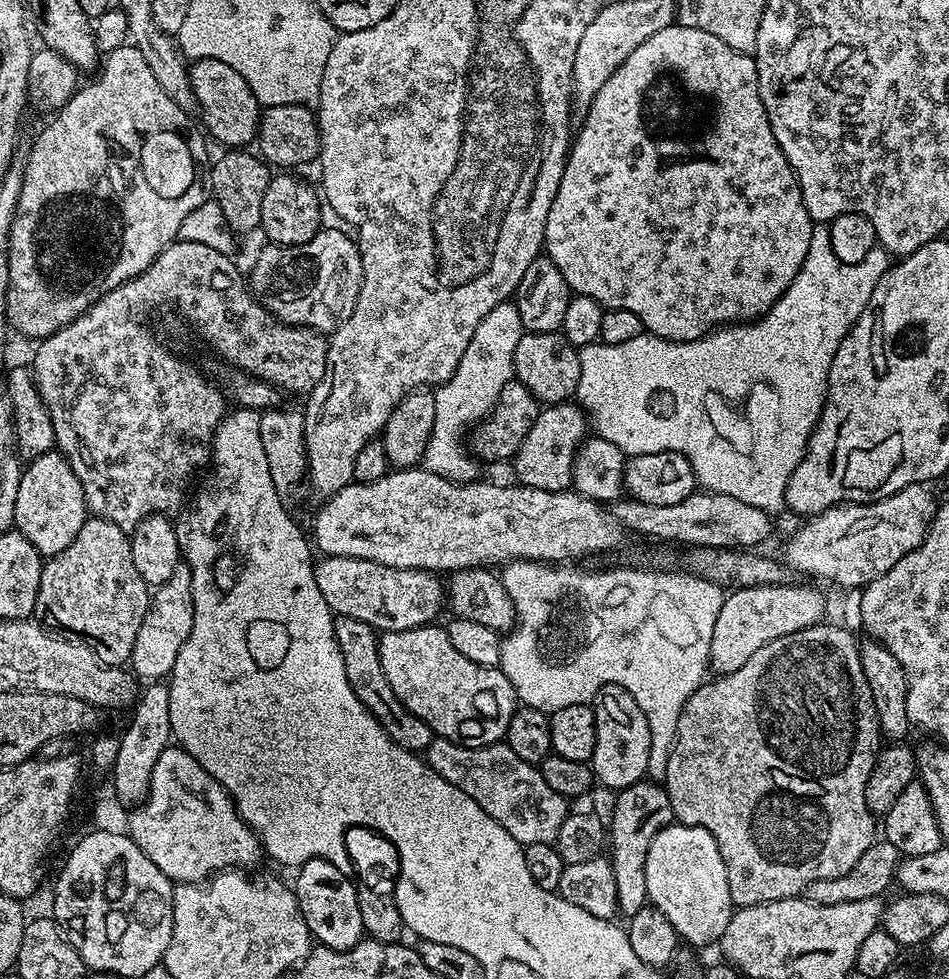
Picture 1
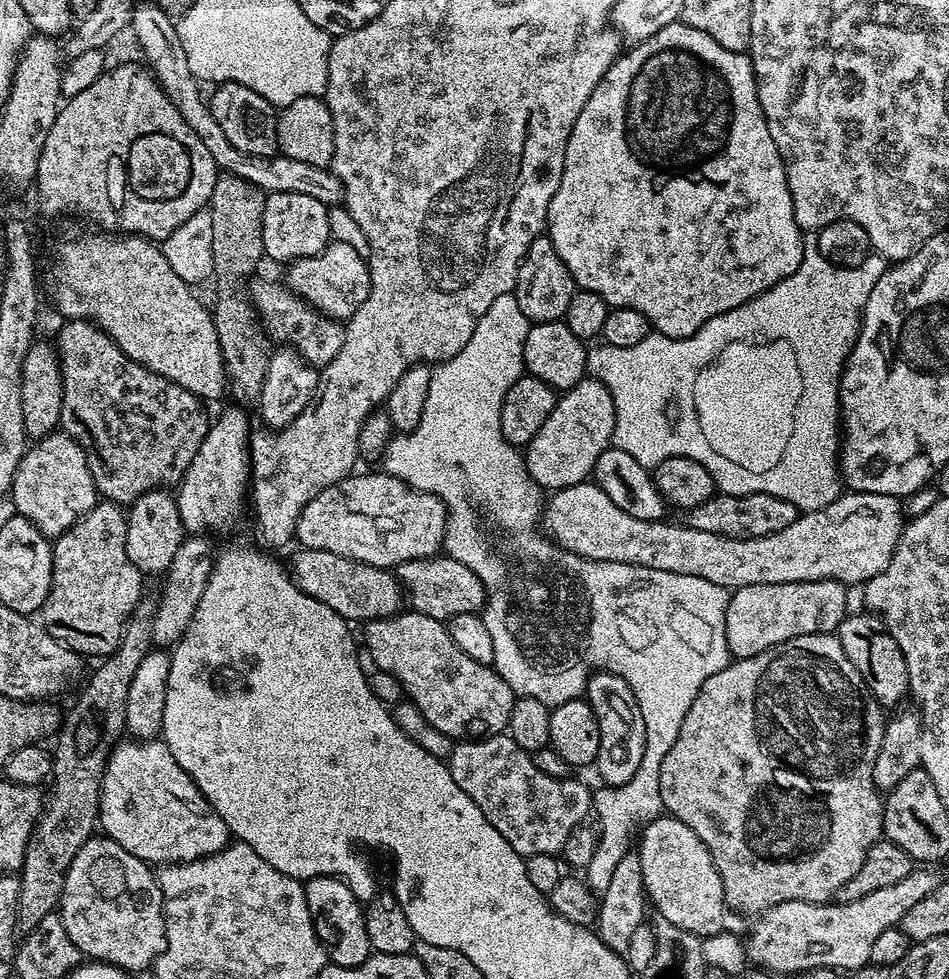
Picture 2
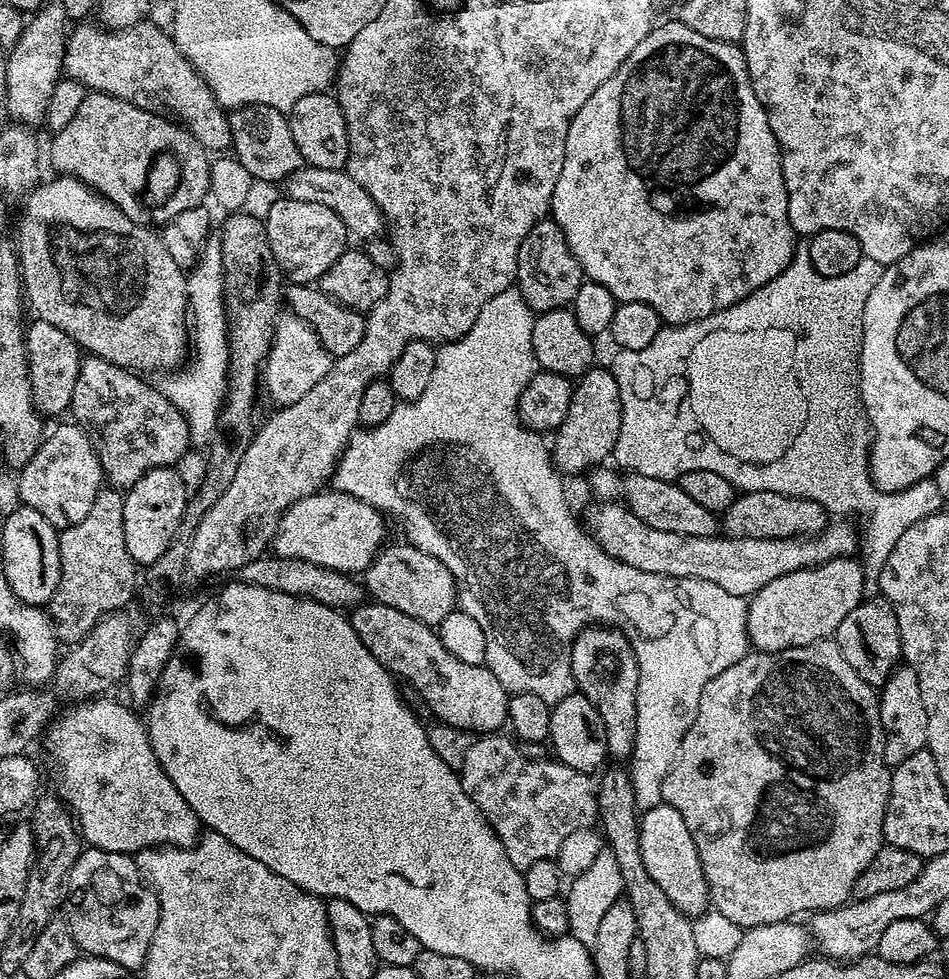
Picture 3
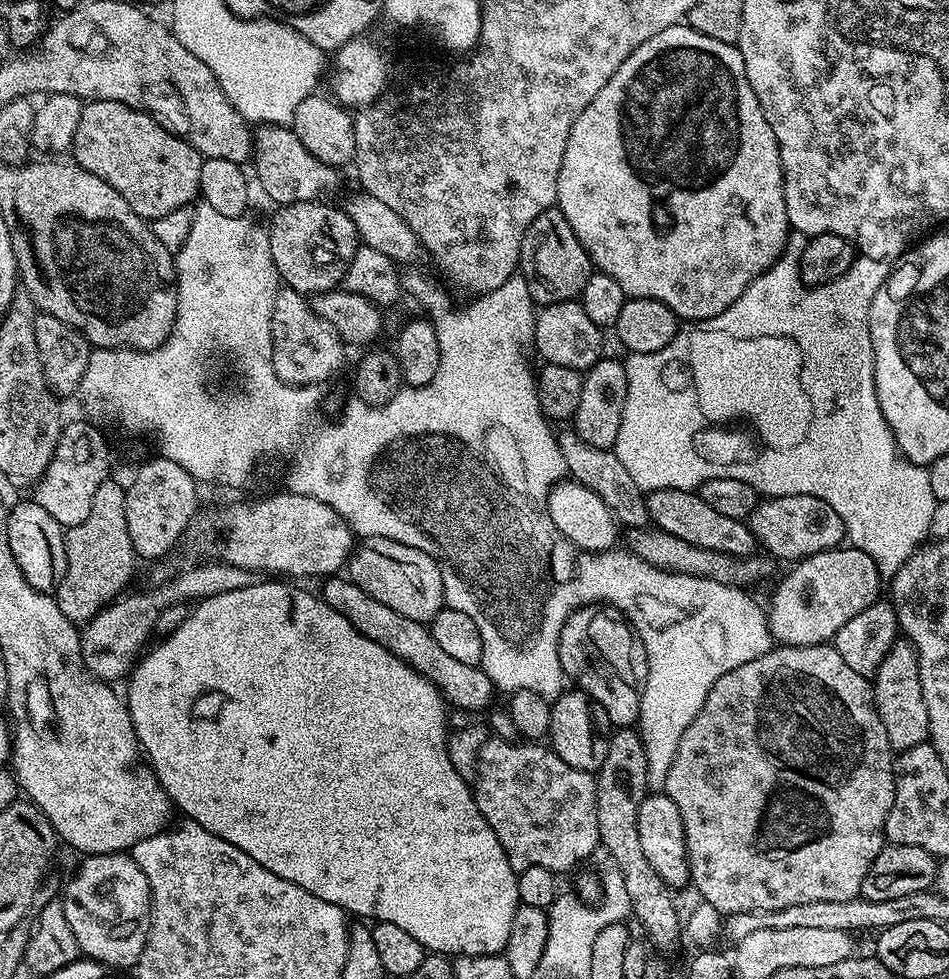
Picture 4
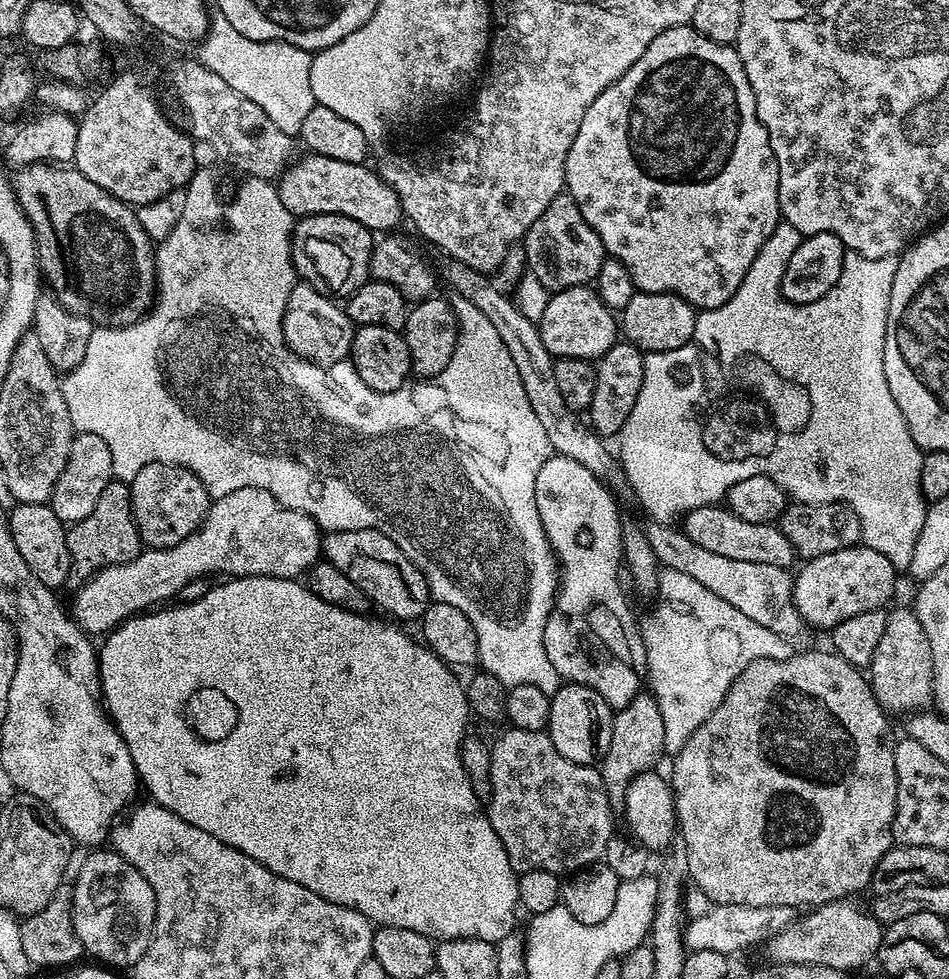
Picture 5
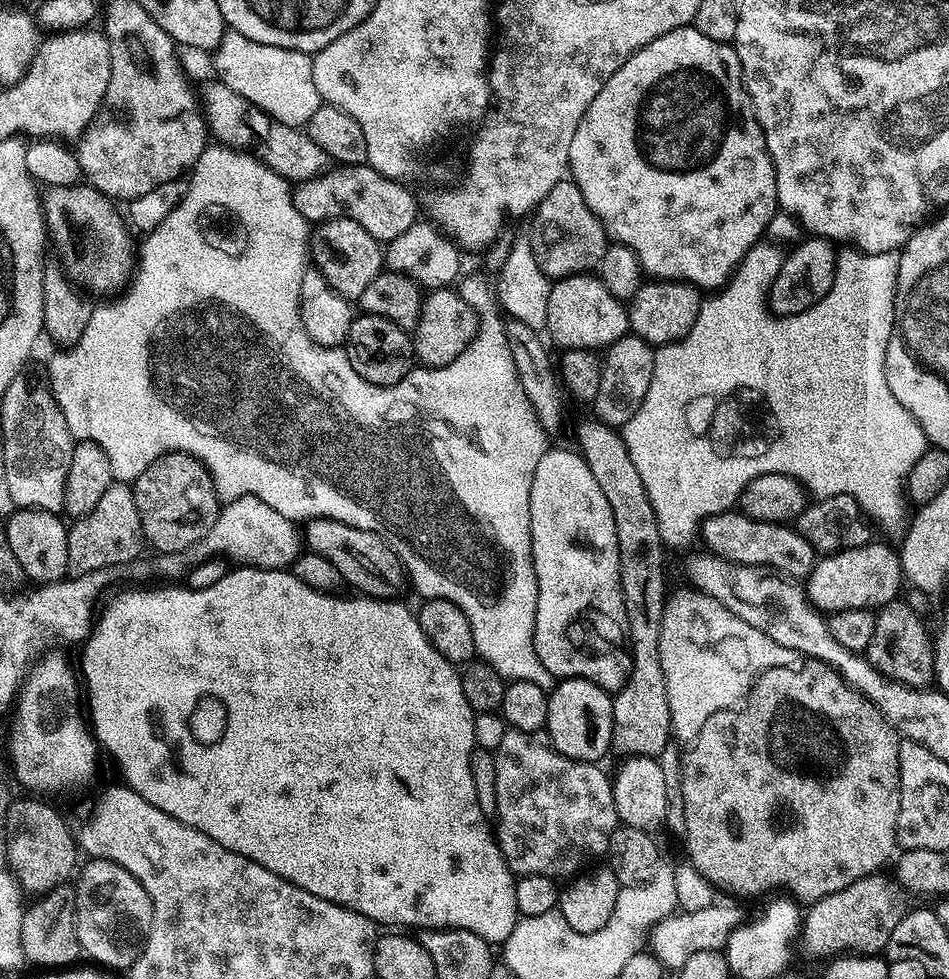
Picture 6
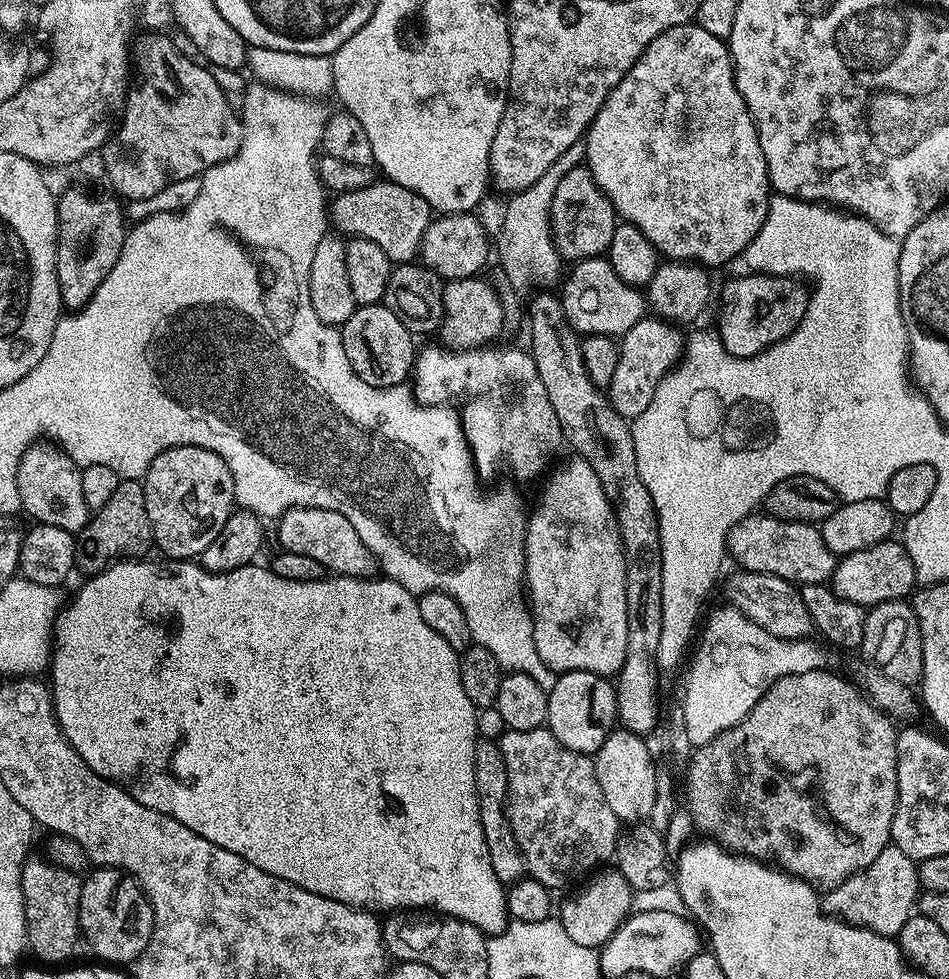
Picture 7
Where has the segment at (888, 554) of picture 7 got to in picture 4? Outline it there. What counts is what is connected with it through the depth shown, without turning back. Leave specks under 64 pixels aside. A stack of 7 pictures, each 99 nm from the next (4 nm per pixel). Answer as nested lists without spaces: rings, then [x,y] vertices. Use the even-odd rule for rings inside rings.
[[[851,546],[831,548],[808,556],[780,580],[772,601],[766,604],[768,629],[777,645],[793,648],[827,644],[866,606],[881,599],[882,577],[874,558]]]

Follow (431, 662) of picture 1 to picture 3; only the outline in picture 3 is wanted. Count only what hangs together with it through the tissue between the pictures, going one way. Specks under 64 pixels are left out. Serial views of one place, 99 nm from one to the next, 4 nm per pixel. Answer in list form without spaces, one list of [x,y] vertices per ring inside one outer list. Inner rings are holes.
[[[365,602],[351,609],[350,619],[354,626],[354,634],[362,638],[366,650],[382,662],[382,666],[401,681],[409,680],[412,688],[424,699],[424,704],[437,716],[440,724],[449,724],[473,734],[492,734],[505,727],[508,719],[508,701],[510,694],[494,678],[492,671],[484,664],[470,666],[470,662],[462,662],[454,658],[446,646],[442,646],[439,631],[433,625],[418,622],[418,618],[410,618],[410,614],[402,614],[402,610],[394,610],[394,606],[386,606],[375,602]]]

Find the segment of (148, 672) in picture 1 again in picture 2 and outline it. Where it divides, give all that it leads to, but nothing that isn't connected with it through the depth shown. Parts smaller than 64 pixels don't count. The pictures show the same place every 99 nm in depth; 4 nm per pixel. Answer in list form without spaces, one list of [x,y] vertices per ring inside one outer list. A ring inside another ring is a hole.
[[[192,534],[185,538],[182,546],[178,546],[174,553],[174,562],[170,562],[163,575],[164,589],[158,592],[157,610],[153,620],[153,645],[175,646],[184,637],[186,626],[190,626],[190,618],[194,618],[194,610],[202,598],[202,590],[206,590],[214,559],[214,551],[212,552],[211,546],[202,537],[200,534]]]

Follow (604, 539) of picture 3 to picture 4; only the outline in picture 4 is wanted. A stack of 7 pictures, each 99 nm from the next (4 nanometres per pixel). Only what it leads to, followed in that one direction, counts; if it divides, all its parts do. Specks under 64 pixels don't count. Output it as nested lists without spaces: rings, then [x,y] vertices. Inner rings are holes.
[[[655,526],[647,528],[629,527],[627,533],[627,551],[631,552],[633,556],[650,562],[650,566],[660,568],[664,572],[681,572],[691,576],[709,576],[710,579],[717,580],[723,584],[749,586],[748,584],[754,583],[755,580],[762,579],[771,570],[773,564],[771,559],[765,558],[760,554],[748,554],[743,559],[740,559],[726,552],[702,550],[698,546],[690,546],[690,542],[682,542],[682,538],[663,532]]]

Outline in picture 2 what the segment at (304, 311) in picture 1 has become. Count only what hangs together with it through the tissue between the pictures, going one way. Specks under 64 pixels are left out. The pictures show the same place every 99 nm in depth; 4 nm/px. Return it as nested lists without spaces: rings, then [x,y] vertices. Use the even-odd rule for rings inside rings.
[[[332,240],[327,248],[310,258],[291,261],[287,265],[286,286],[295,296],[301,296],[313,308],[324,312],[334,320],[346,322],[366,302],[372,285],[372,275],[365,257],[360,256],[353,246]]]

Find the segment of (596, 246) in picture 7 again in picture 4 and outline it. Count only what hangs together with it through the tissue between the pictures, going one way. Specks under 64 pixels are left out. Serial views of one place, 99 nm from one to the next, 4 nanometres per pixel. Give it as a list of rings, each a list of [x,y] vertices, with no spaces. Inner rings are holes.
[[[559,207],[547,208],[538,214],[538,218],[534,218],[534,222],[530,222],[522,238],[518,272],[526,278],[526,286],[530,286],[533,305],[543,306],[577,299],[593,271],[594,265],[588,257],[588,251],[574,230],[570,230],[570,222],[566,222]]]

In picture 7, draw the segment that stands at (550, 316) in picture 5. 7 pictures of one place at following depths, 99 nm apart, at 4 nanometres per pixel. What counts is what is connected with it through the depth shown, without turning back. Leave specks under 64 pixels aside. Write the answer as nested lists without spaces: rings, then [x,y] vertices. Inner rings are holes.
[[[592,256],[589,260],[577,260],[571,265],[572,273],[563,281],[564,292],[560,296],[560,305],[564,308],[566,318],[575,332],[584,336],[590,334],[606,334],[613,338],[619,338],[627,334],[630,326],[634,326],[638,321],[646,316],[646,296],[639,288],[632,288],[618,274],[614,274],[614,266],[604,256]]]

